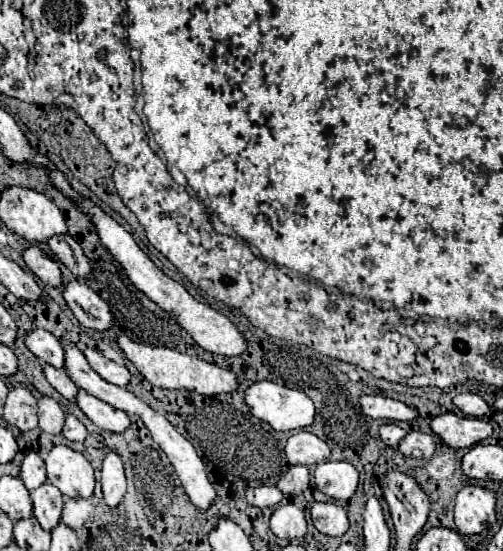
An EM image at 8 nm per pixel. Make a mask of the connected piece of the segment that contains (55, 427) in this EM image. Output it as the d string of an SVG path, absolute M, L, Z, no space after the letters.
M42 397L38 401L38 423L44 433L60 435L64 427L64 411L56 399Z

